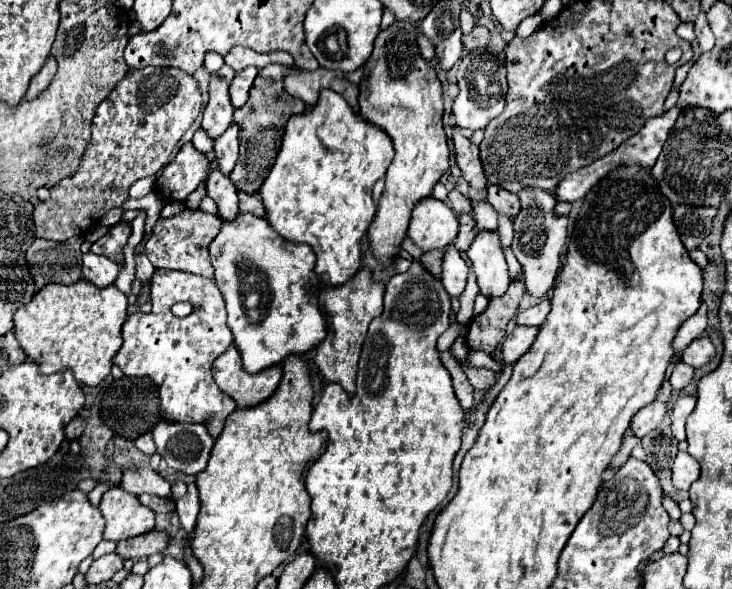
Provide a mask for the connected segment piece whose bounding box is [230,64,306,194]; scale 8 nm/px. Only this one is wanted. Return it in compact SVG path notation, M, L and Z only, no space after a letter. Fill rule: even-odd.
M270 64L264 70L260 70L254 80L254 86L250 88L248 102L234 112L234 122L242 126L242 142L240 142L240 158L230 178L238 190L244 190L248 194L256 194L264 178L268 176L276 160L276 154L280 150L280 142L282 142L282 134L288 118L292 114L300 114L306 110L302 100L288 96L282 88L282 76L288 72L290 72L290 66L280 66L280 64ZM252 140L258 140L258 142L252 142Z

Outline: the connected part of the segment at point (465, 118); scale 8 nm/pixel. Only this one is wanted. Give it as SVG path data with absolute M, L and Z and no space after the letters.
M476 50L466 54L458 66L458 88L460 94L452 106L456 126L468 130L482 130L490 120L500 116L504 110L508 82L506 82L506 68L502 60L488 54L486 50Z

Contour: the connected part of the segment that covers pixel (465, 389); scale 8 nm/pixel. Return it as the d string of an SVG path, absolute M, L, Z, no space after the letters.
M442 352L440 358L442 358L446 370L450 372L452 380L454 380L454 392L456 392L456 398L458 398L460 406L464 408L464 412L470 412L472 406L474 406L474 388L472 388L472 384L468 382L464 370L460 368L458 360L454 360L454 356L450 352Z

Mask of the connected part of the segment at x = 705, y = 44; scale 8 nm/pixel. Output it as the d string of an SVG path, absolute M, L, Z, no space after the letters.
M700 12L700 14L698 14L698 18L694 20L694 26L696 26L696 38L698 38L700 54L710 52L710 50L714 48L714 34L712 34L712 30L710 30L706 12Z

